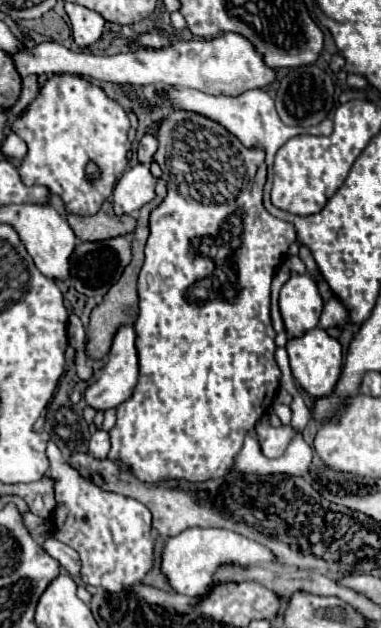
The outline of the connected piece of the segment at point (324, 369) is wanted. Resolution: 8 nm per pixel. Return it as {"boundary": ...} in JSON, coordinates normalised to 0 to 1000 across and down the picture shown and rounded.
{"boundary":[[[827,521],[816,527],[801,527],[790,537],[769,537],[753,543],[753,562],[764,572],[764,588],[774,607],[822,632],[853,632],[874,623],[900,581],[900,559],[885,540],[864,537],[848,524]]]}

